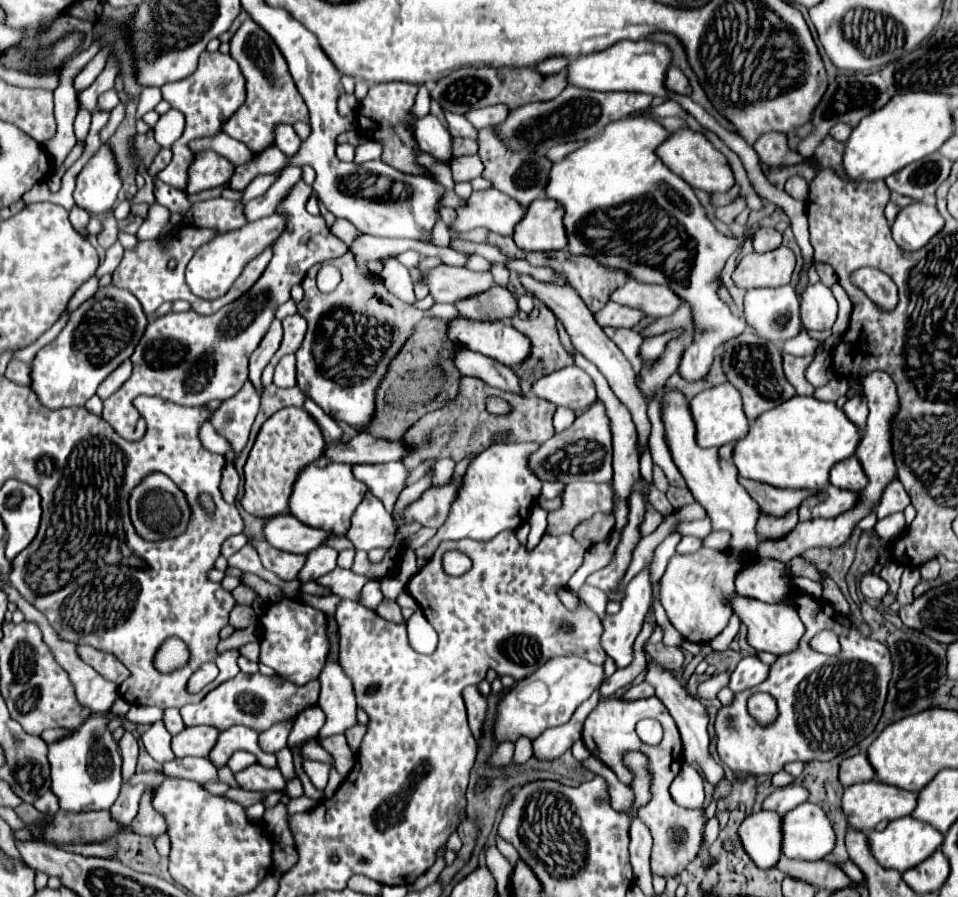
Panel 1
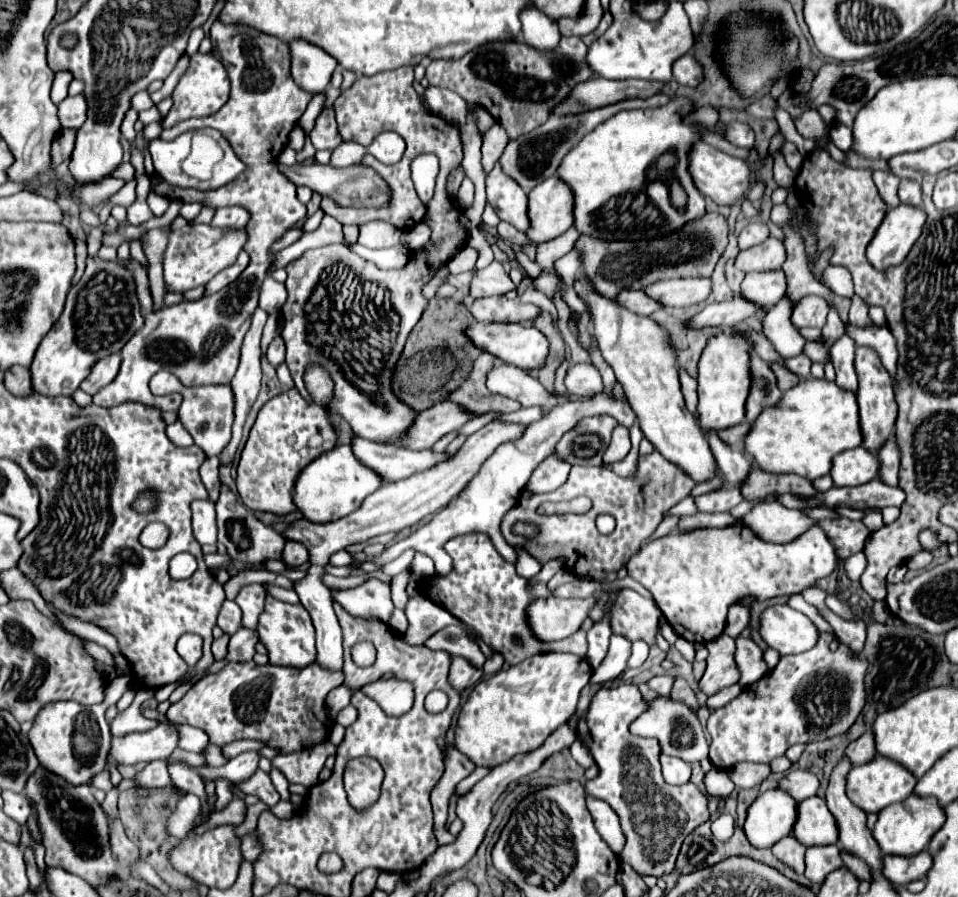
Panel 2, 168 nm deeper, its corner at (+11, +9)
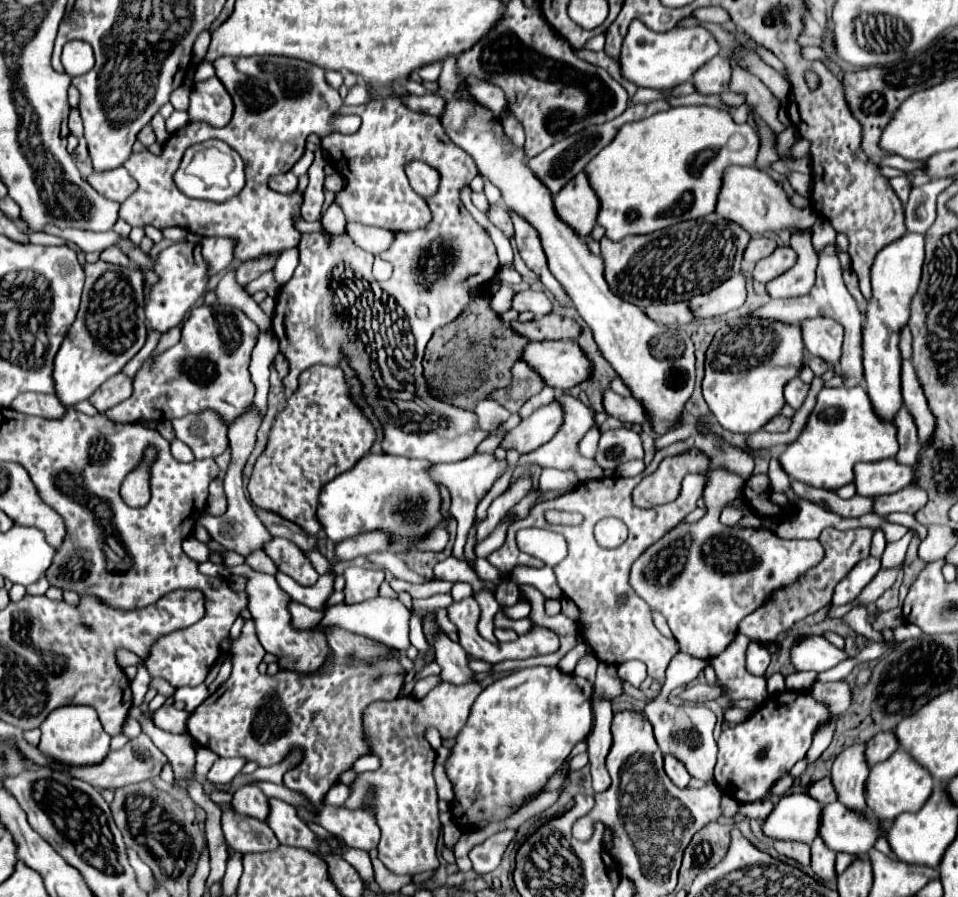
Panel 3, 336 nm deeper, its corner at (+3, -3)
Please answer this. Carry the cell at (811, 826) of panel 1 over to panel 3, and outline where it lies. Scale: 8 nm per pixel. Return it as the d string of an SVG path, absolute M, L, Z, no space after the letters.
M835 801L823 809L819 835L833 851L865 855L885 831L883 821L877 821L873 815L861 817L861 813L853 813L853 809L845 809L845 805Z

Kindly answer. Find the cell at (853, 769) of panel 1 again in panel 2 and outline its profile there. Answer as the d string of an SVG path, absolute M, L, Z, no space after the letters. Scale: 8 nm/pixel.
M867 731L859 739L851 741L845 749L845 757L851 761L851 765L863 765L875 759L875 747L873 747L873 733Z

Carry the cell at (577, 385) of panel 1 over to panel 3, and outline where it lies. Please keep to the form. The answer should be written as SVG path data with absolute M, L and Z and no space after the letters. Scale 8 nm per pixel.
M605 391L603 393L603 405L611 417L615 417L623 423L639 423L641 425L647 421L645 407L635 397L621 397L613 391Z

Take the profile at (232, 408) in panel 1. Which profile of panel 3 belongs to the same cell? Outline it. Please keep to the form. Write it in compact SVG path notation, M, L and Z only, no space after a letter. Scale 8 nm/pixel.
M203 411L199 415L185 415L179 419L171 419L177 439L191 447L195 459L217 457L225 451L227 427L213 411Z

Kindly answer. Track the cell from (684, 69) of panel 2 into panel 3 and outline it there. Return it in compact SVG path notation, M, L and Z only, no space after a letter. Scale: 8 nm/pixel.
M721 53L713 57L713 61L705 63L693 77L693 85L703 95L719 95L727 91L731 81L731 63Z

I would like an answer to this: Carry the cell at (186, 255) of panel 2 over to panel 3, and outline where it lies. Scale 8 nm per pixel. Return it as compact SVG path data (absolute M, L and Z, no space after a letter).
M121 241L119 247L139 267L153 269L161 277L161 281L157 285L153 285L153 289L151 289L151 299L149 299L147 311L145 311L145 315L147 315L147 329L149 331L157 331L157 333L163 335L169 329L181 325L181 321L185 319L187 311L205 293L207 265L205 265L205 259L201 257L201 245L197 245L197 243L175 243L175 245L167 247L165 251L161 251L157 261L153 261L149 255L145 255L139 249L139 245L135 245L131 241Z

